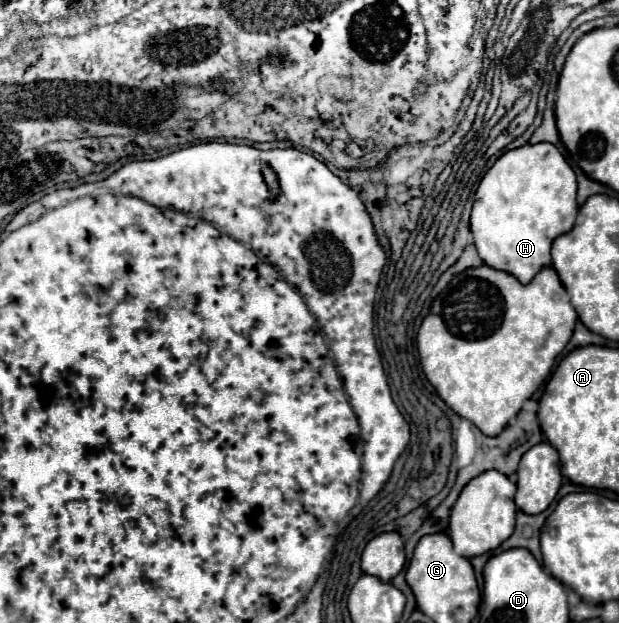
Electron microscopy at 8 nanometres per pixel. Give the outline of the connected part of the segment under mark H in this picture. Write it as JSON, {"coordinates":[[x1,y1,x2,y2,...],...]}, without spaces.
{"coordinates":[[524,144,522,148,504,152,494,166,484,174,470,216,470,232,478,256,482,262,494,270,508,272,516,276,522,284,528,284,542,268,550,266,550,246,552,242,570,232,579,210,576,202,576,176,556,146,550,144]]}

